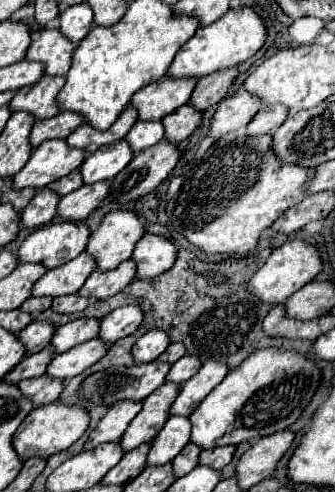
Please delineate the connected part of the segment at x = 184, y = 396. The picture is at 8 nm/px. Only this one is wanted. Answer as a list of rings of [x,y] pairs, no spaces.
[[[204,362],[202,368],[182,384],[178,398],[170,406],[170,416],[190,416],[192,410],[206,398],[206,394],[218,386],[228,374],[228,366],[222,362]]]

